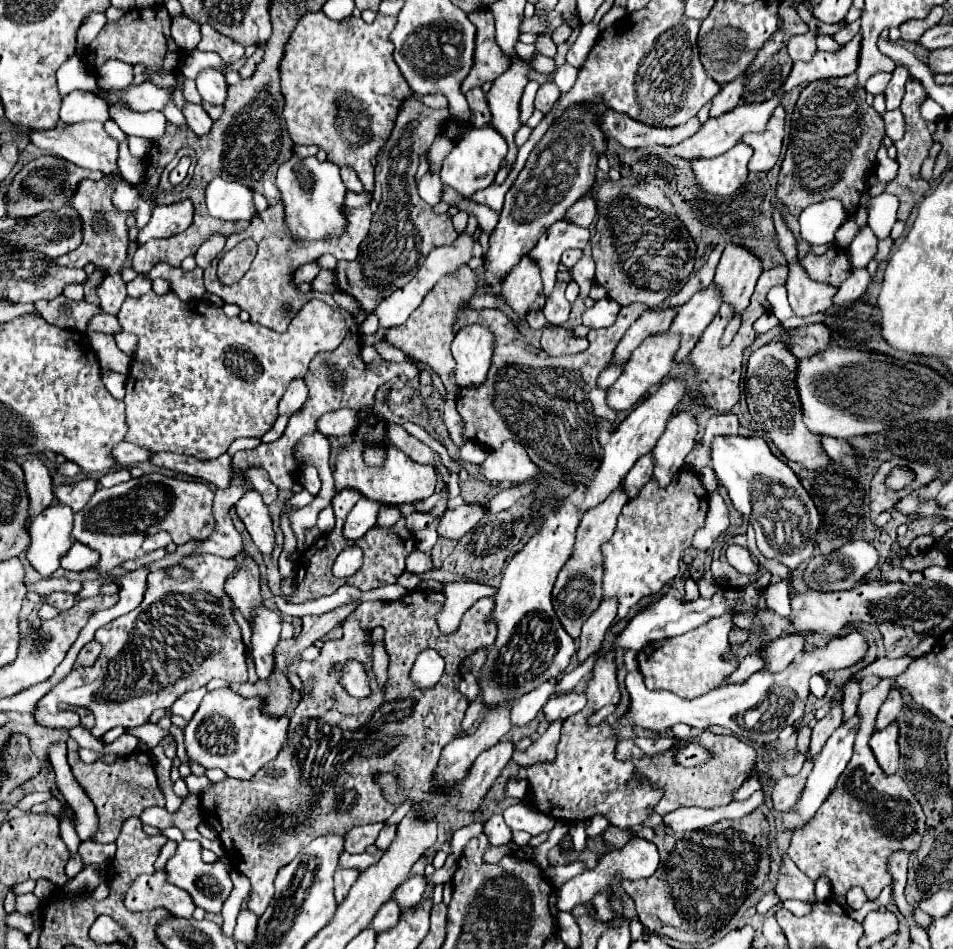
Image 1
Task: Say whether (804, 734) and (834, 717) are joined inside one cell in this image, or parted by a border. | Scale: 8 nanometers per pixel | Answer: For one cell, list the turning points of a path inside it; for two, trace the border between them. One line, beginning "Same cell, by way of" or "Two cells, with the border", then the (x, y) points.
Two cells, with the border (808, 756), (808, 753), (810, 751), (811, 735), (813, 728)

